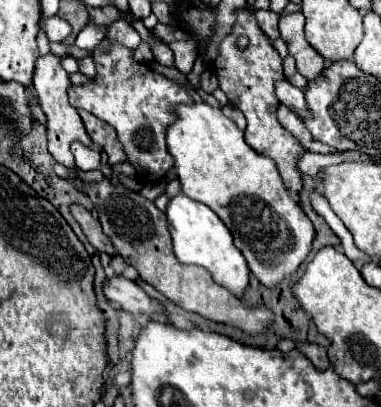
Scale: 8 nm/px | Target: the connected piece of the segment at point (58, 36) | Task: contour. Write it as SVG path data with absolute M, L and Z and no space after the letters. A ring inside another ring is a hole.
M44 17L42 21L40 21L40 29L46 33L46 37L50 39L50 41L64 41L68 35L70 35L70 25L64 21L64 19L60 19L60 17Z

